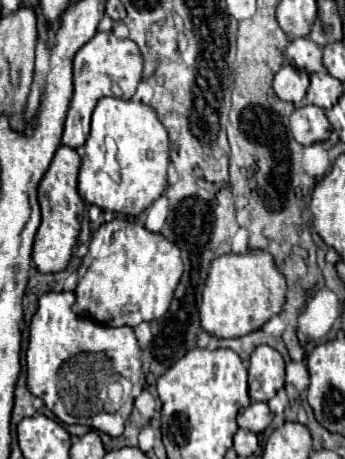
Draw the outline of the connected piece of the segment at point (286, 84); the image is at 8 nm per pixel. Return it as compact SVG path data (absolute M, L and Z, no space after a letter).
M284 65L274 75L274 91L282 101L290 103L302 103L306 89L310 84L310 77L306 71L294 69L292 65Z

